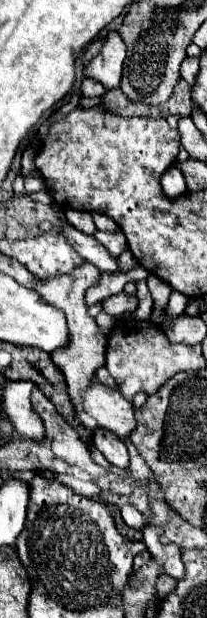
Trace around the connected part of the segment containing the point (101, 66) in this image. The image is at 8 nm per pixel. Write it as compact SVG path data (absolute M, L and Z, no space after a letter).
M109 30L101 52L91 60L91 64L85 70L85 76L101 82L107 90L113 90L119 86L123 60L125 60L127 48L123 38L117 30Z

